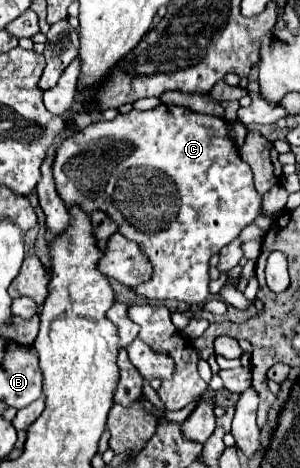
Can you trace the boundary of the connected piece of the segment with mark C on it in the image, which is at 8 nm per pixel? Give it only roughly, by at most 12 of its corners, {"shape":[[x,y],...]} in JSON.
{"shape":[[174,104],[66,138],[66,206],[138,242],[152,300],[204,304],[260,216],[224,118]]}

